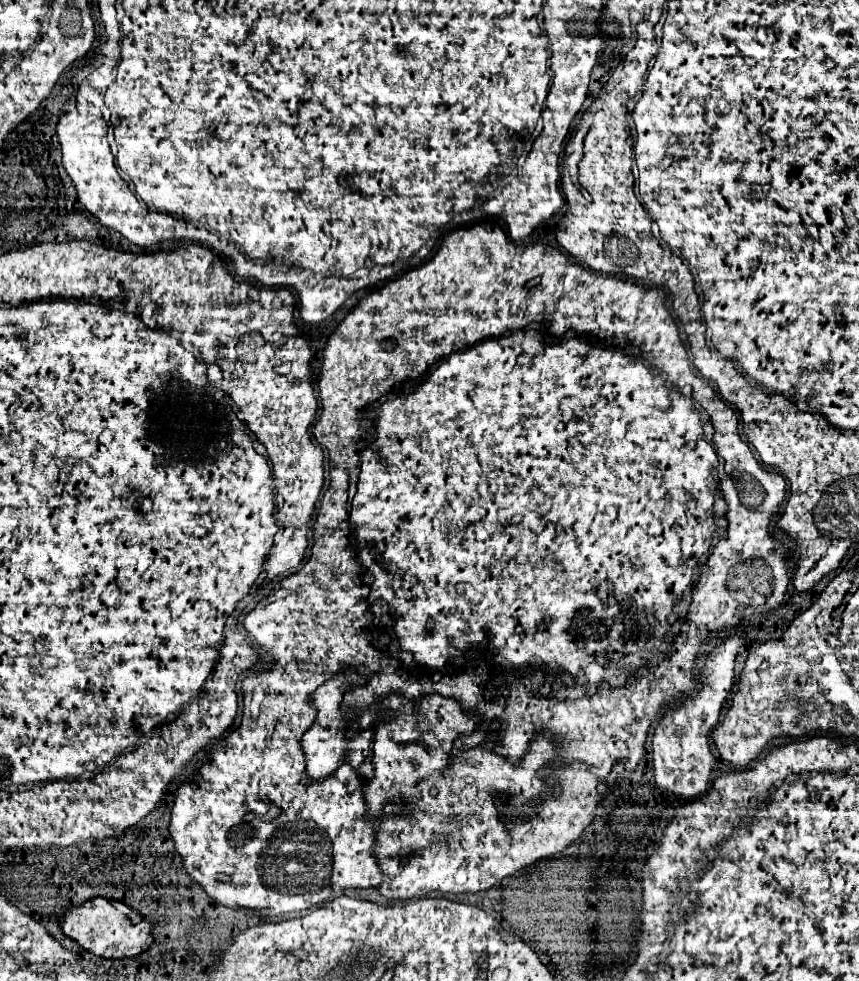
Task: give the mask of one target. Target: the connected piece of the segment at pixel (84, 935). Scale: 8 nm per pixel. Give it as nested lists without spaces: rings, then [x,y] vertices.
[[[92,898],[60,916],[60,930],[64,936],[78,942],[78,946],[98,958],[130,958],[138,956],[152,944],[152,926],[148,920],[132,924],[108,898]]]

